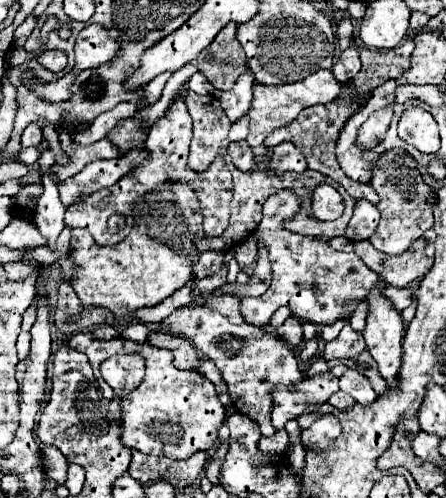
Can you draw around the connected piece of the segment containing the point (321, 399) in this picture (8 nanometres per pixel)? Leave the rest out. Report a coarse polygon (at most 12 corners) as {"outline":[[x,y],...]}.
{"outline":[[332,373],[272,391],[274,429],[316,413],[338,391]]}

